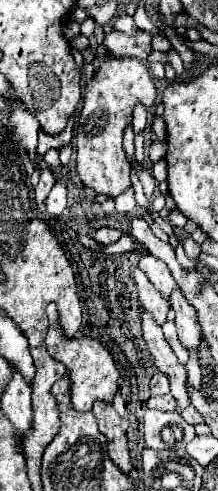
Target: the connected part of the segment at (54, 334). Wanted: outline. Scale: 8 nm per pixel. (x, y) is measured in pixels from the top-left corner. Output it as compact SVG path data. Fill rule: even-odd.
M48 306L48 318L52 322L52 326L48 328L46 334L46 348L50 352L50 356L58 362L62 362L68 370L68 378L70 378L70 398L72 398L72 406L78 412L88 412L92 410L92 404L96 400L102 400L106 404L110 404L114 400L114 394L118 392L118 368L116 362L112 358L112 354L98 342L92 338L82 336L80 340L76 338L62 338L64 334L60 334L60 326L56 326L56 306Z

